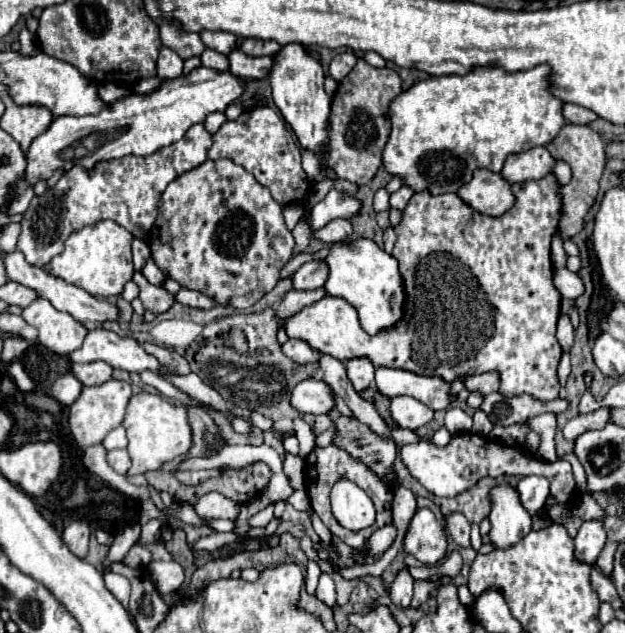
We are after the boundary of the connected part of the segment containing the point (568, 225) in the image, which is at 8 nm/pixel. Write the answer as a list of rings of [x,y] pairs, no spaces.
[[[567,122],[557,138],[549,144],[549,152],[555,160],[563,160],[571,166],[573,172],[573,180],[561,188],[561,218],[559,218],[559,232],[563,238],[571,238],[577,232],[581,232],[583,228],[583,218],[589,210],[589,206],[595,202],[595,196],[599,192],[599,178],[603,174],[605,168],[605,142],[601,140],[601,136],[589,128],[589,126],[573,126],[571,122]]]

